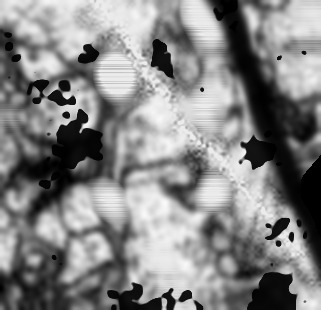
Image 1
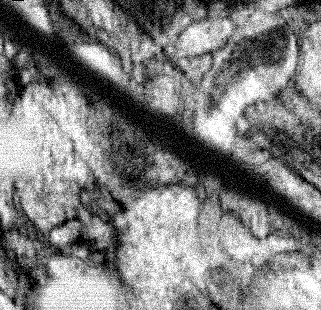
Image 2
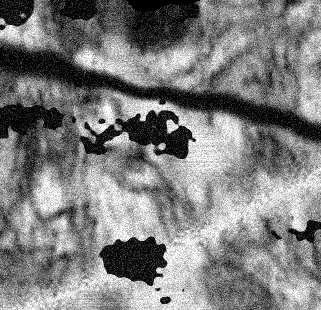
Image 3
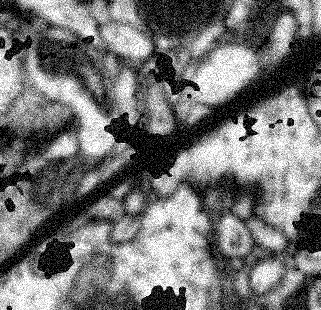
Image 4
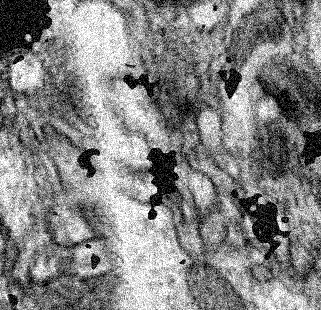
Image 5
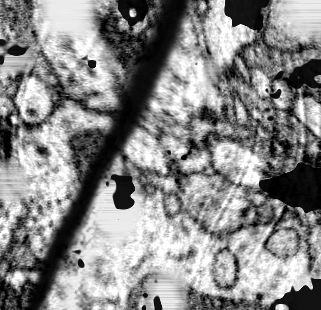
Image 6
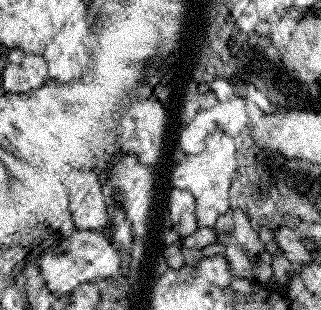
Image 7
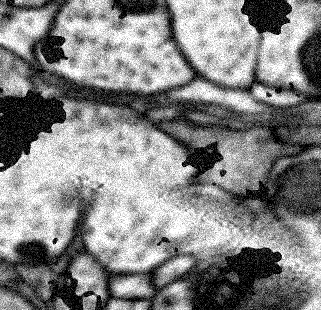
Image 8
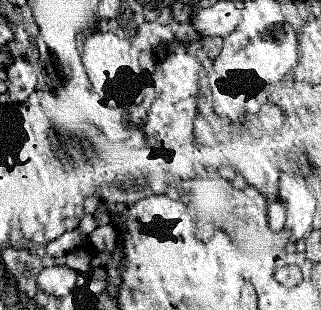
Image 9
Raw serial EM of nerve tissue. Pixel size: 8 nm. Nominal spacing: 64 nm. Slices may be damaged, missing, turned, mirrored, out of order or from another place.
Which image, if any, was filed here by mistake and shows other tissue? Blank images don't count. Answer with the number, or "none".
8

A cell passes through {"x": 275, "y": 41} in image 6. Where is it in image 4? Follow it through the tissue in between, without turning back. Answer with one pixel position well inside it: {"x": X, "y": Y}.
{"x": 0, "y": 80}

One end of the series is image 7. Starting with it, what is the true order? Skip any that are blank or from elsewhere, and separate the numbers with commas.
7, 1, 3, 5, 4, 2, 9, 6

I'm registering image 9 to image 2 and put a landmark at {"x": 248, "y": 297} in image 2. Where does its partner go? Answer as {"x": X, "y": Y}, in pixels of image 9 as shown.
{"x": 242, "y": 308}

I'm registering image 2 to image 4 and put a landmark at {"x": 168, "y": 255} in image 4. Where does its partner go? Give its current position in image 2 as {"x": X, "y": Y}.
{"x": 155, "y": 256}

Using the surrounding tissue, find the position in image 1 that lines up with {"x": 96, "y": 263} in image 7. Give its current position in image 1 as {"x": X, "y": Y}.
{"x": 95, "y": 253}

